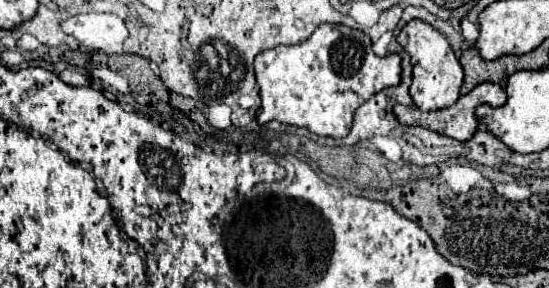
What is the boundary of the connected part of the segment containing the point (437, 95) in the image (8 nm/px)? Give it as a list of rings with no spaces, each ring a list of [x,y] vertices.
[[[410,20],[402,28],[398,36],[398,44],[412,56],[414,78],[410,86],[410,96],[414,100],[414,106],[418,106],[420,110],[440,110],[440,108],[452,106],[460,96],[460,86],[464,82],[464,70],[458,58],[454,56],[446,36],[442,36],[436,28],[432,28],[430,24],[422,20]]]

